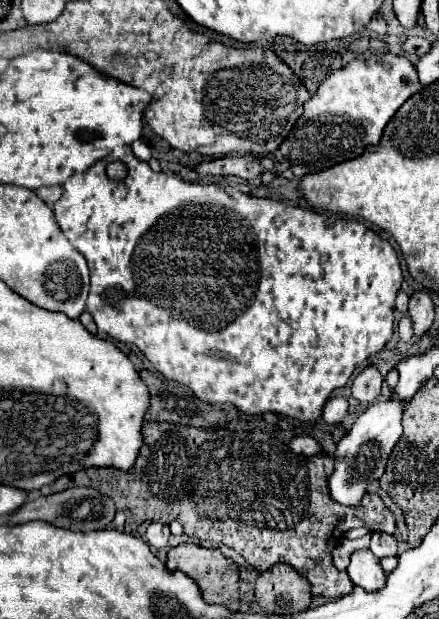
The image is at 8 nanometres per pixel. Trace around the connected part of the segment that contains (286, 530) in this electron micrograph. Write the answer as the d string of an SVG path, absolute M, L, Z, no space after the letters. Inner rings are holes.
M144 422L142 426L142 438L144 438L144 446L140 448L140 454L136 458L136 464L132 466L132 470L116 470L116 468L84 468L84 470L78 470L76 474L68 474L68 476L62 476L58 478L56 482L44 486L40 492L44 496L48 494L56 494L60 490L66 490L66 488L72 488L72 486L92 486L96 490L100 490L102 494L108 494L114 502L116 502L116 508L118 510L124 510L124 512L130 512L136 520L136 524L148 520L148 522L160 522L160 524L170 524L172 520L178 520L184 528L184 534L186 536L196 536L200 540L210 540L210 542L218 542L218 544L226 544L228 548L236 550L240 556L246 558L246 562L250 562L256 570L266 570L270 568L272 564L276 562L288 562L292 568L296 568L302 576L306 576L306 580L312 584L312 596L326 596L326 598L342 598L346 594L352 592L352 582L348 578L348 574L342 574L334 568L332 564L332 550L338 546L338 542L342 540L342 536L350 530L350 528L358 528L358 526L364 526L368 528L370 532L386 532L386 534L392 534L396 532L396 518L394 514L388 510L388 506L380 500L378 494L372 494L372 492L366 492L364 498L360 500L360 506L356 508L350 508L350 506L344 506L344 504L338 504L336 500L332 500L330 496L330 490L328 490L328 478L332 476L332 470L334 470L334 458L332 456L326 456L324 454L324 478L310 478L310 468L308 468L308 458L302 458L302 456L296 456L286 444L278 442L276 438L268 436L268 434L254 434L254 432L230 432L230 430L202 430L202 428L192 428L192 426L176 426L176 424L168 424L168 422ZM294 462L296 462L296 468L300 468L300 472L296 472L296 476L276 476L276 474L290 474L290 466L294 468Z

